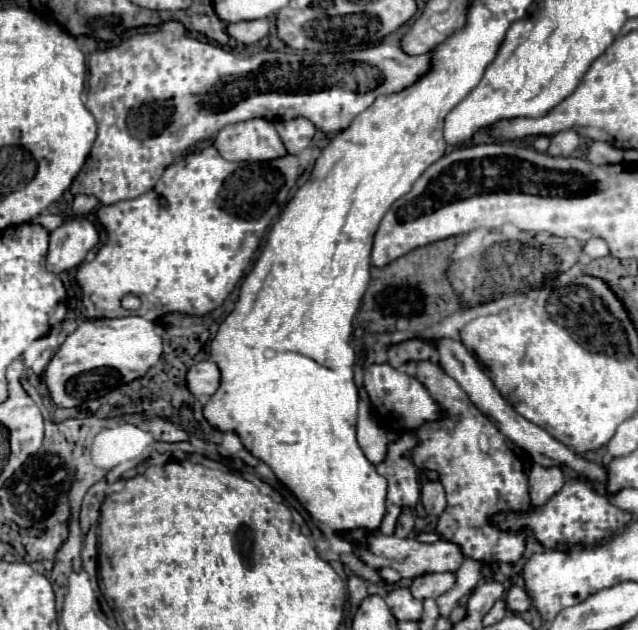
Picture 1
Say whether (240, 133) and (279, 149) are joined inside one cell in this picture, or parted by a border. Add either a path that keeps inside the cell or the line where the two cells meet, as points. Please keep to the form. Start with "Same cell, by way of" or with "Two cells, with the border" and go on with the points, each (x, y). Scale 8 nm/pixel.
Same cell, by way of (254, 148)

